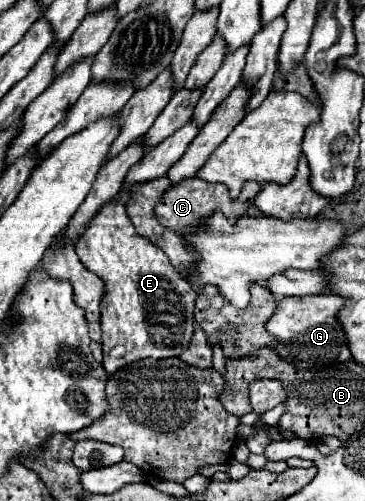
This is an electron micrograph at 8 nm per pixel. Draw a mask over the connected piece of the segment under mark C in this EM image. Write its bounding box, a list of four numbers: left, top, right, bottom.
[155,177,261,231]

